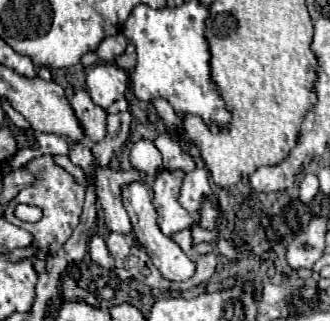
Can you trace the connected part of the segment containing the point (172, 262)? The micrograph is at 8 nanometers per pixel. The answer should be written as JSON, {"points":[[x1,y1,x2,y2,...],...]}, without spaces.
{"points":[[131,182,123,190,123,202,125,202,125,210,129,212,129,218,131,218,131,224,133,224,133,232,137,236,139,244,147,250,151,262,157,266,161,276,165,280,171,280,171,282,185,282,185,280,189,280,195,274,195,262,191,258,187,258,183,254,183,250,169,236,161,234,161,230,157,226,157,220,155,220,155,210,153,210,153,204,151,204,149,190,143,184,139,184,139,182]]}

